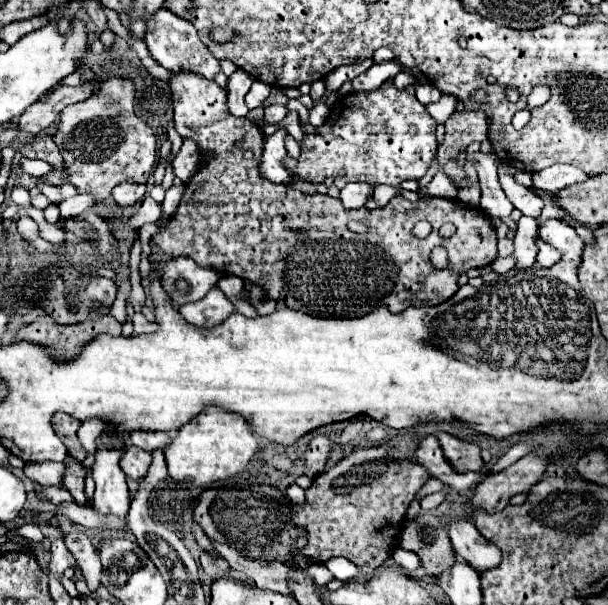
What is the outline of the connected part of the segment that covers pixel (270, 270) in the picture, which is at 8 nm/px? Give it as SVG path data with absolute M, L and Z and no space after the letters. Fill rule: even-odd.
M174 73L172 79L170 79L170 89L172 89L172 97L174 97L174 129L180 133L182 139L192 139L196 145L198 145L198 151L200 151L200 167L198 171L192 175L192 179L186 183L184 187L184 195L180 199L180 205L176 209L176 213L166 221L166 225L160 227L160 231L152 237L152 243L156 247L160 247L162 253L166 253L168 257L190 257L194 259L198 265L202 267L210 267L214 271L218 271L220 275L236 275L236 277L242 277L242 279L248 279L252 281L254 285L258 285L268 299L272 301L278 301L278 303L286 303L290 309L294 311L302 311L306 315L314 315L314 317L362 317L362 315L368 315L370 311L374 311L376 307L386 307L388 311L392 313L402 313L404 309L408 307L424 307L424 305L440 305L442 301L450 299L456 291L458 291L458 277L462 273L466 273L468 269L472 267L486 267L492 263L492 259L498 255L496 251L496 231L488 219L488 215L480 209L480 207L468 207L460 201L448 201L448 199L430 199L430 201L418 201L418 203L410 203L406 201L402 195L396 195L390 199L390 203L386 207L378 207L378 209L358 209L358 211L350 211L346 209L340 199L334 199L330 195L320 195L320 193L314 193L314 195L306 195L298 189L294 189L292 185L276 185L276 183L270 183L268 179L264 179L260 175L260 159L262 159L262 151L264 151L264 135L260 131L260 125L252 123L248 117L234 117L228 113L226 109L226 91L222 87L218 87L216 83L210 83L208 79L202 79L198 75L186 75L186 73ZM238 139L244 139L244 145L242 147L236 147L236 141ZM352 219L360 219L364 221L368 227L370 227L370 233L368 235L354 235L348 231L346 223L352 221ZM426 219L430 225L432 225L432 233L426 237L426 239L418 239L416 235L412 235L412 227L416 221L422 221ZM444 223L454 223L456 225L456 235L452 235L450 239L444 239L440 237L438 229L444 225ZM436 245L442 245L446 251L448 251L448 265L444 269L434 269L434 265L430 263L430 251L436 247Z

